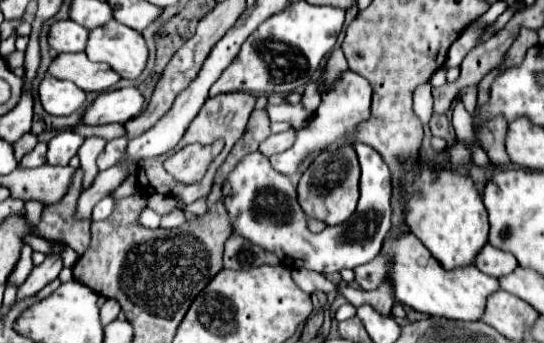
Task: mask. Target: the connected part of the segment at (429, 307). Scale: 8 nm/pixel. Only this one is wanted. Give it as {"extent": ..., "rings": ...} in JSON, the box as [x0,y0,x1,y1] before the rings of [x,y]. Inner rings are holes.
{"extent":[355,234,499,320],"rings":[[[413,234],[387,238],[381,254],[377,254],[373,262],[355,268],[355,282],[363,290],[375,290],[385,278],[389,278],[397,302],[417,312],[451,320],[479,320],[485,310],[487,296],[499,290],[497,278],[483,274],[475,266],[463,266],[461,270],[445,270]]]}

